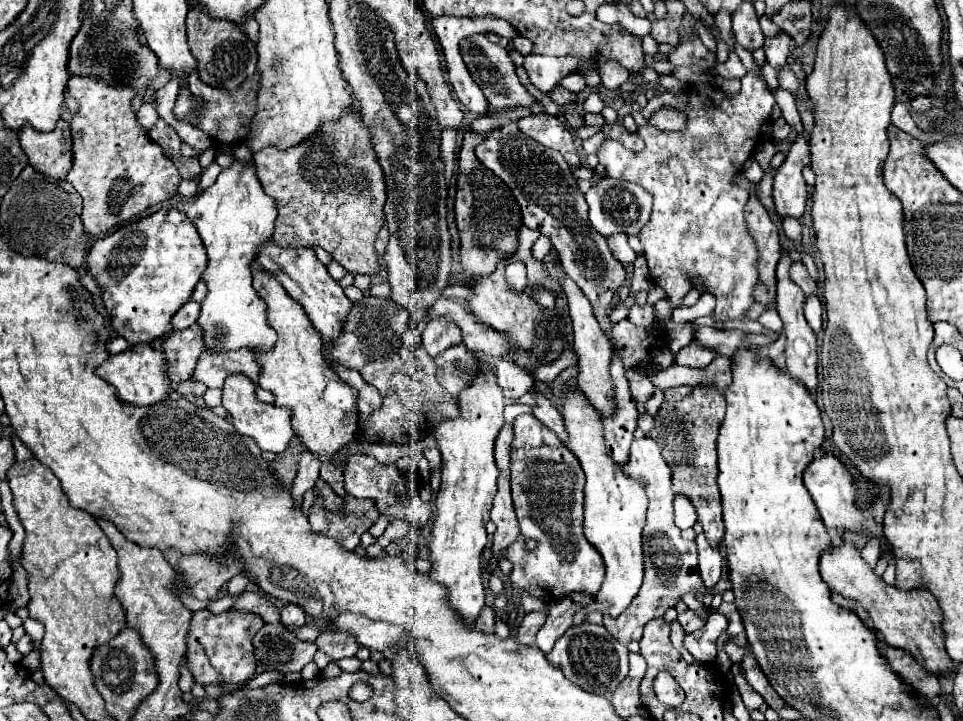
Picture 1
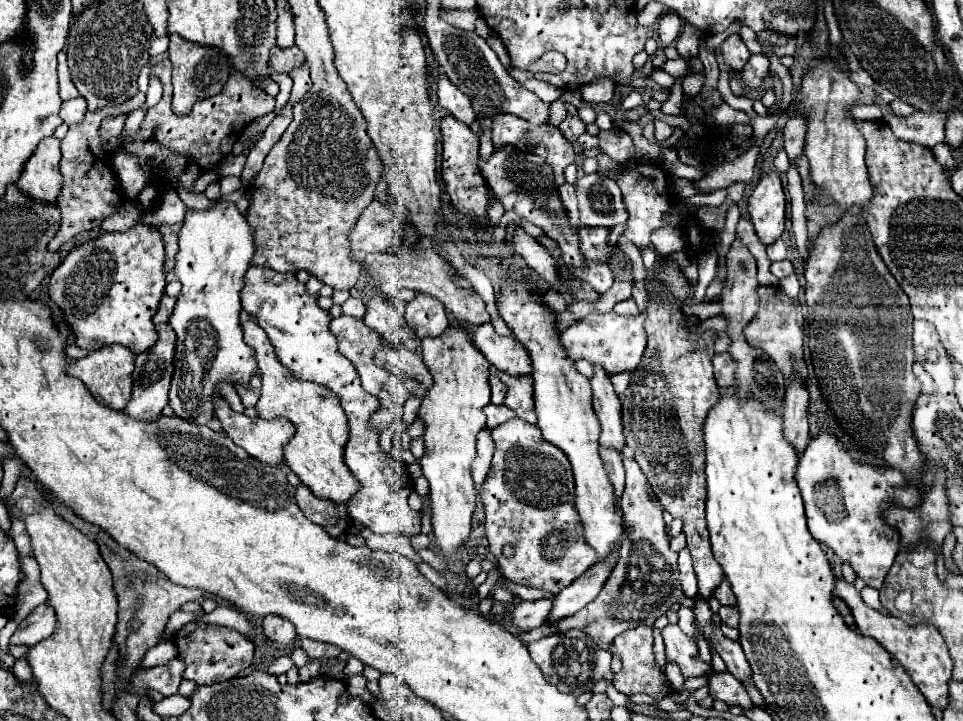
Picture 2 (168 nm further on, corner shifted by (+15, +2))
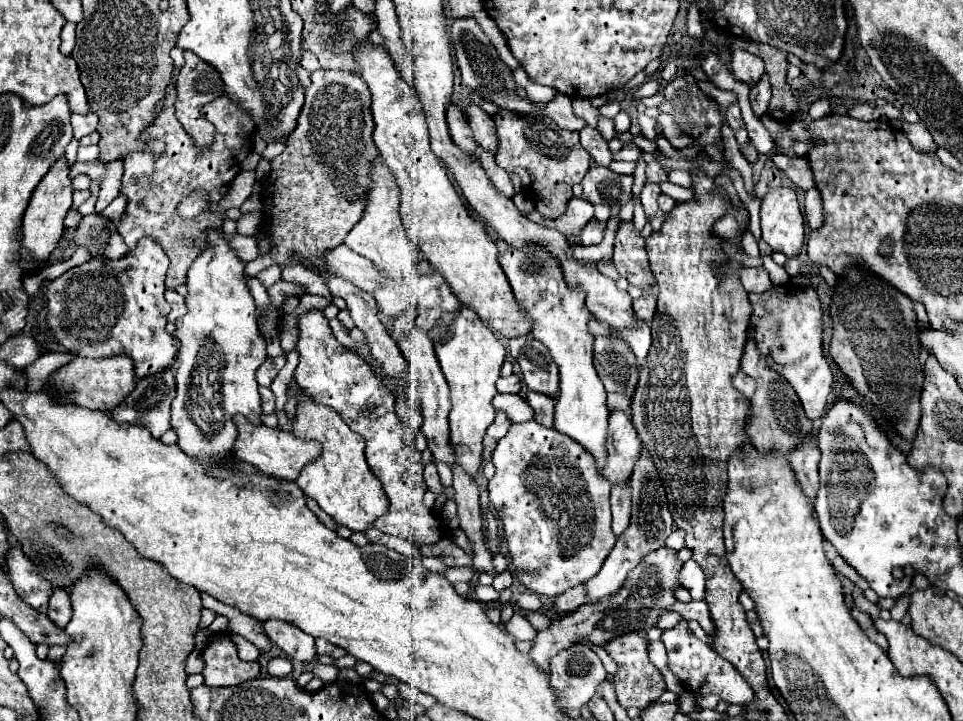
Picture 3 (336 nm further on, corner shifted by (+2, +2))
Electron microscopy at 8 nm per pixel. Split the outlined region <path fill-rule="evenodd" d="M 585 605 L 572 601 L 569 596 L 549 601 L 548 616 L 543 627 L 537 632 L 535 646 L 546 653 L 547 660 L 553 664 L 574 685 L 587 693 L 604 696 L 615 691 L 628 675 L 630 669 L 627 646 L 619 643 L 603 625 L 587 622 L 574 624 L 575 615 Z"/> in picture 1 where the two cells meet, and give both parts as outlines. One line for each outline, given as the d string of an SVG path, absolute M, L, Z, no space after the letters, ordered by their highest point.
M569 596L554 601L549 601L548 616L543 627L537 632L535 646L539 647L543 653L553 650L553 646L560 635L563 635L569 627L572 627L575 615L583 609L585 605L572 601Z
M587 622L573 624L557 639L553 650L546 654L547 660L553 664L574 685L578 685L587 693L604 696L615 691L628 675L630 669L627 646L619 643L603 625Z

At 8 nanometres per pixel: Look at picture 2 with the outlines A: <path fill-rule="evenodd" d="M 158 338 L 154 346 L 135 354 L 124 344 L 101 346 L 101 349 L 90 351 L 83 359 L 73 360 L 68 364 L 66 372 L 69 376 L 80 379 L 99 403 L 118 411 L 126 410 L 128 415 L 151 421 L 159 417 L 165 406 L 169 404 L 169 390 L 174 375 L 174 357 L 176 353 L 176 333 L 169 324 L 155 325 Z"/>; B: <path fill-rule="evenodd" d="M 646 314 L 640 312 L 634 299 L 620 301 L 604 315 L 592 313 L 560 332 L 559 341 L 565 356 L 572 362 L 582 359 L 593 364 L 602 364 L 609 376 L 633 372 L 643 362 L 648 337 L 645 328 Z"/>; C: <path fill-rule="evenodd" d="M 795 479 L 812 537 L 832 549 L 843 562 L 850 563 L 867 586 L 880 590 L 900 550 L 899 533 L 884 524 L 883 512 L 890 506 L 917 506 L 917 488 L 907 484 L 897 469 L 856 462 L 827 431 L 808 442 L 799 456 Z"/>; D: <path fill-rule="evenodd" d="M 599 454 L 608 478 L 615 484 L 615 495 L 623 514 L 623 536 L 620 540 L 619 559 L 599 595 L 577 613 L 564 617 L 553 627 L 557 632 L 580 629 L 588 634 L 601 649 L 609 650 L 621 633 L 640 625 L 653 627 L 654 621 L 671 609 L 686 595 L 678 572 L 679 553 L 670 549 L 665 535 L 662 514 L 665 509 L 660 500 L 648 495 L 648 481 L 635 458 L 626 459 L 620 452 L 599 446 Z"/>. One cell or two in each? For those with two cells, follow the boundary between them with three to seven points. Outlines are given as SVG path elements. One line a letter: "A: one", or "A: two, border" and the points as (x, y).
A: two, border (136, 354), (131, 374), (131, 396), (126, 409)
B: two, border (613, 311), (623, 315), (636, 315), (640, 313)
C: one
D: two, border (623, 458), (624, 483), (619, 498)

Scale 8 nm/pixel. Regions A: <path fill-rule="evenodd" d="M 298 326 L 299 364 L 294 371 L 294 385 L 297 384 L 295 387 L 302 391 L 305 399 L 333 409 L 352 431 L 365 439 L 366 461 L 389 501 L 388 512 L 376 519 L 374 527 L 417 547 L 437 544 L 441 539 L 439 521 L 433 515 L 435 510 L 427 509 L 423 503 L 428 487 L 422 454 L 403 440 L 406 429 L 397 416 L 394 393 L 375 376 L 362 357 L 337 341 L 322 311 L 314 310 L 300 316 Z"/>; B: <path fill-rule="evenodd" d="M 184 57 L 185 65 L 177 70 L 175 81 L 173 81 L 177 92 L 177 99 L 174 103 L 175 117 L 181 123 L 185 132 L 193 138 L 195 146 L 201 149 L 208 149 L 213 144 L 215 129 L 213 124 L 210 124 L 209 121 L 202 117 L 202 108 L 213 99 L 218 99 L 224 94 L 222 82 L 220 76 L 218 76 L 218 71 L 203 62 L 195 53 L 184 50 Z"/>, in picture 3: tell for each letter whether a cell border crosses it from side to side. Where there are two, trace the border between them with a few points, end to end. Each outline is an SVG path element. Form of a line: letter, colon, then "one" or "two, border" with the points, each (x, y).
A: one
B: one

